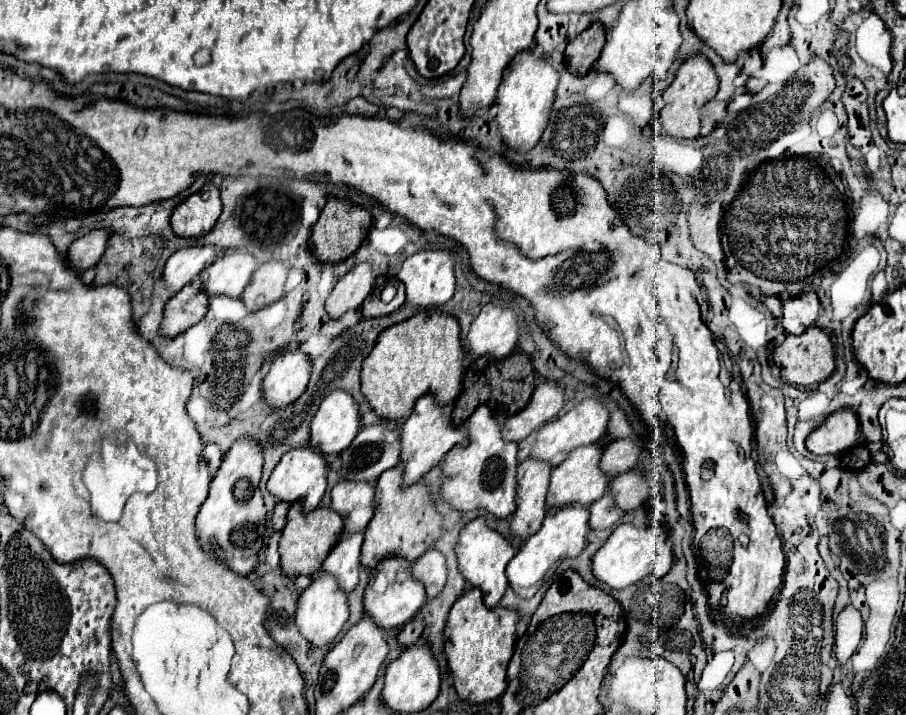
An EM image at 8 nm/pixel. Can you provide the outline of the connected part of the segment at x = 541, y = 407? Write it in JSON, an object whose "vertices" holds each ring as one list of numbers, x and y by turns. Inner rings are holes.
{"vertices":[[542,382,532,394,532,400,528,406,506,420,502,428,502,438,506,442,520,442,530,432,544,426,548,420,552,420,564,406,564,388,560,388,556,382]]}

